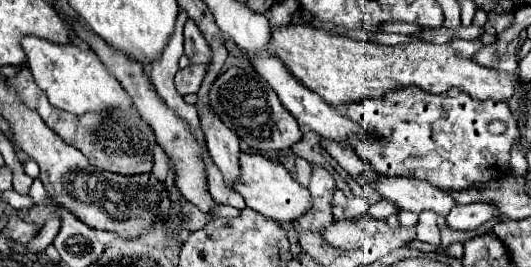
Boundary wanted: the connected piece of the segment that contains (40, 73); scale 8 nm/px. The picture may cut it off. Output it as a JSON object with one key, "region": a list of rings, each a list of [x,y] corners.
{"region":[[[35,35],[23,37],[21,47],[27,55],[25,67],[31,69],[35,83],[45,91],[53,107],[59,107],[75,115],[83,115],[87,111],[107,111],[115,107],[121,107],[125,111],[133,109],[133,101],[125,93],[125,89],[105,69],[105,65],[99,61],[99,57],[91,49],[83,49],[73,43],[67,43],[67,45],[51,43]]]}

